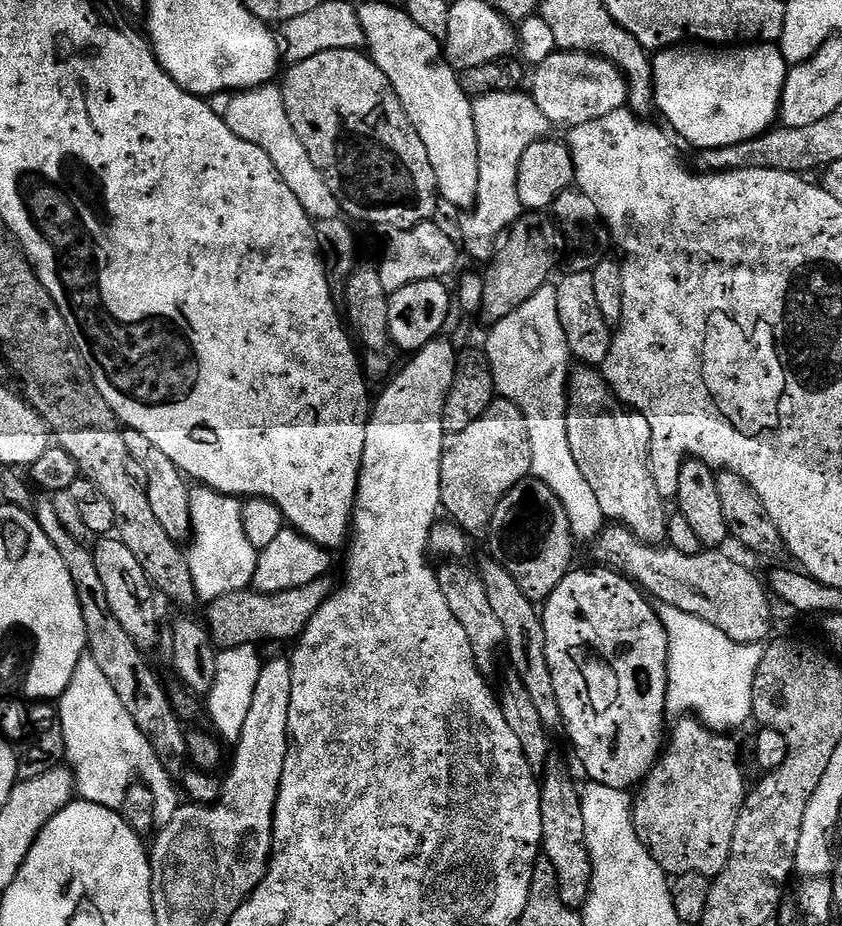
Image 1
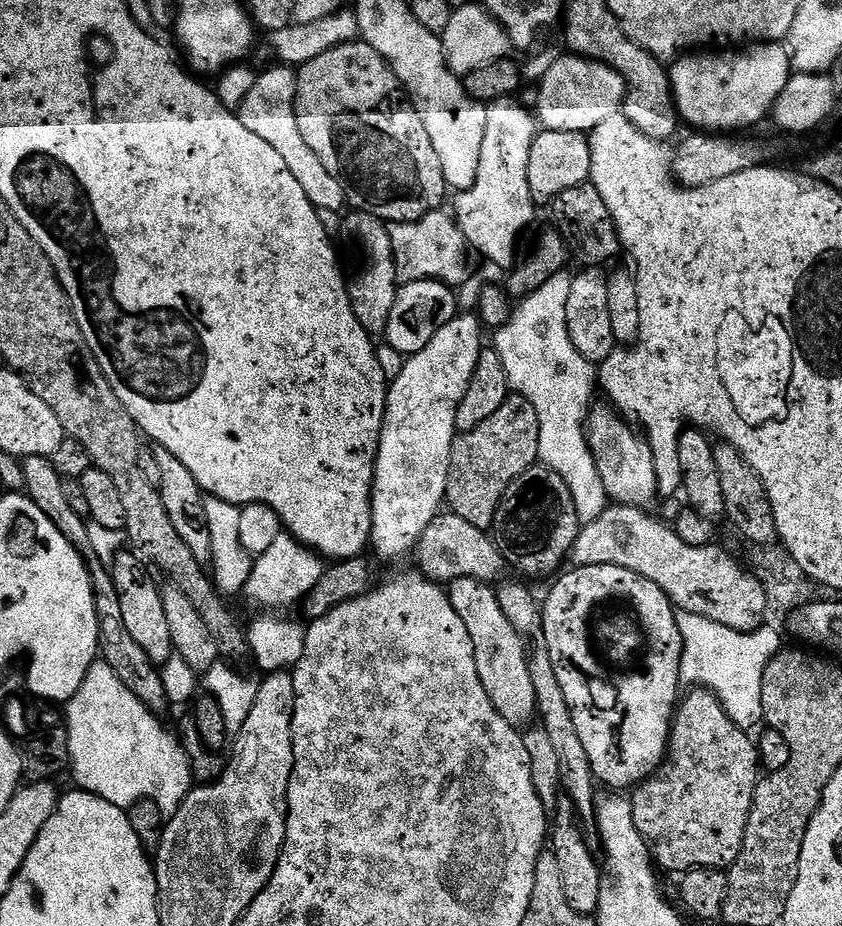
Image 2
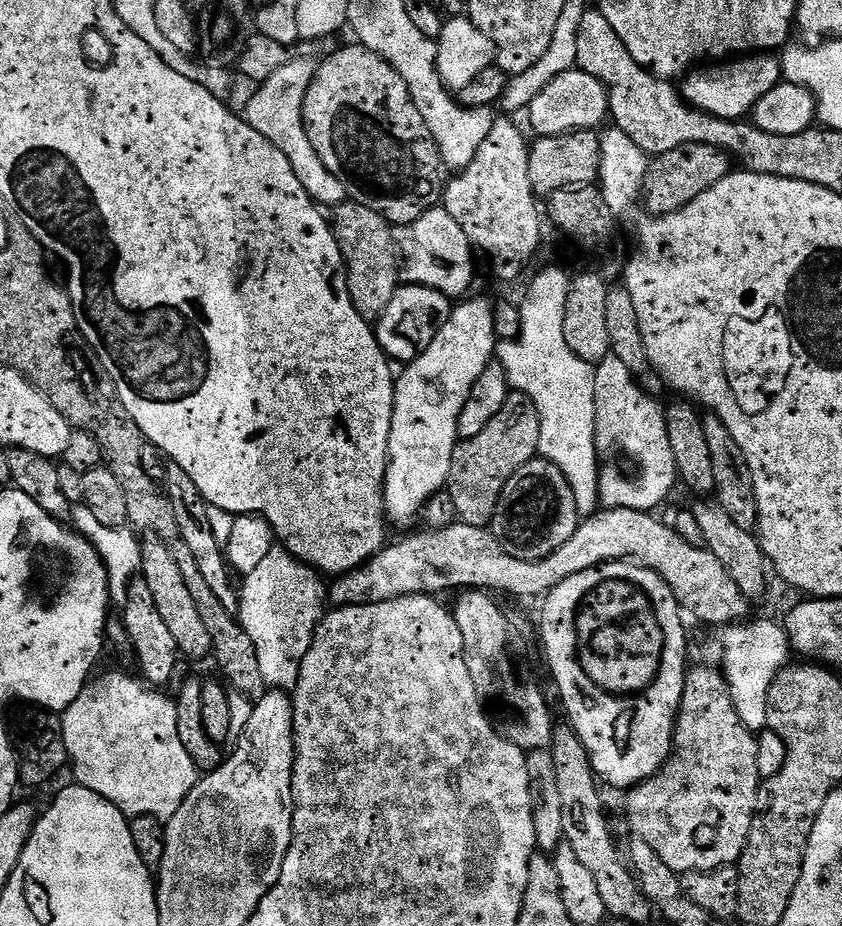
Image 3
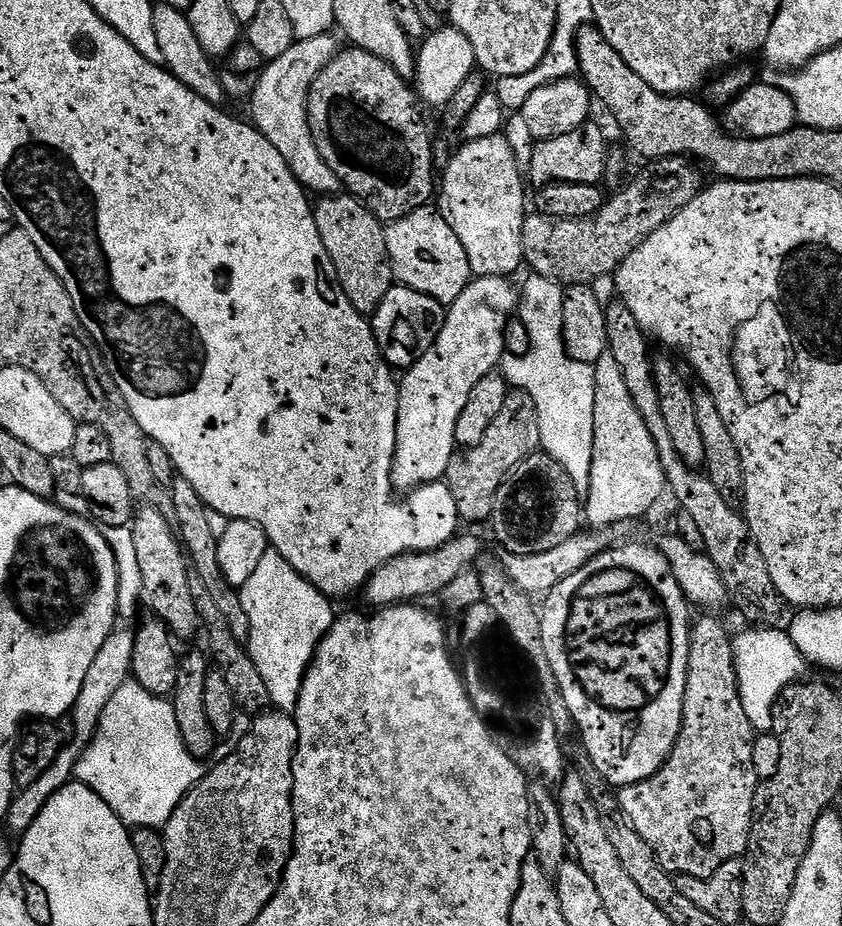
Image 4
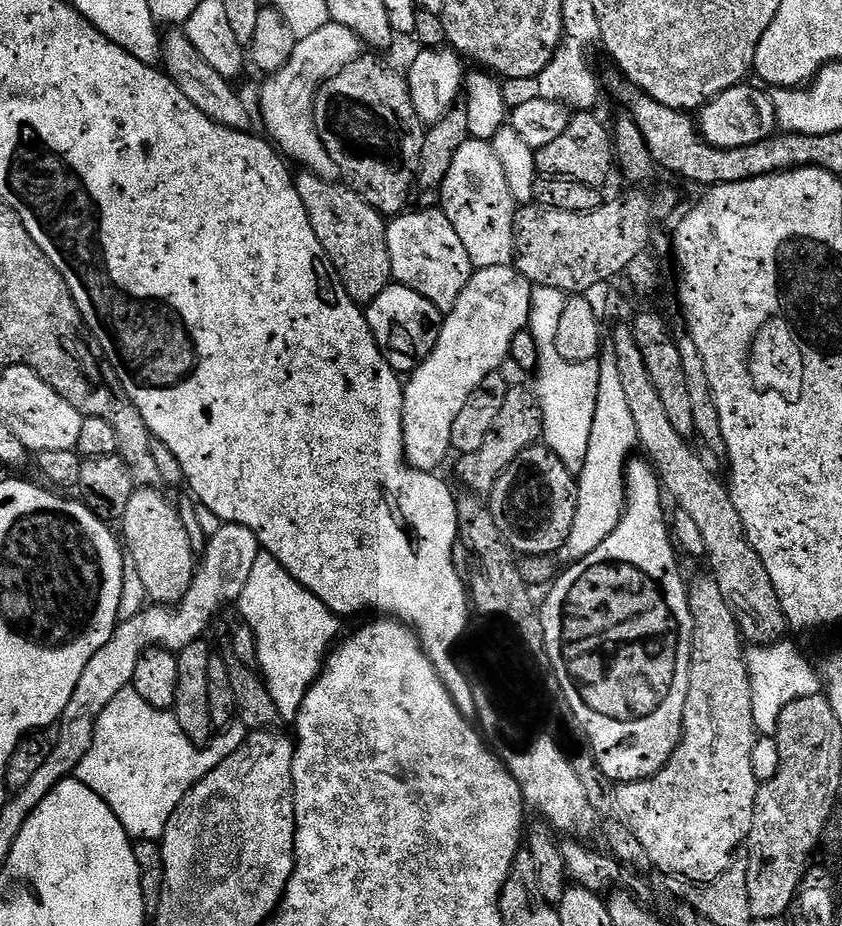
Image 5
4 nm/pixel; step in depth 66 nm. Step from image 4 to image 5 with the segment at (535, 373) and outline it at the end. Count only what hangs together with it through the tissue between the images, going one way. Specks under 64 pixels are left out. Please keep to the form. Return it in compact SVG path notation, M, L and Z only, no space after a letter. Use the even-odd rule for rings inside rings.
M536 286L532 289L532 309L528 319L528 328L532 333L534 342L538 342L538 362L534 369L536 384L534 391L537 400L540 402L540 413L544 419L543 443L548 445L558 458L562 458L564 465L573 474L578 474L586 462L586 454L590 446L590 426L594 426L594 406L598 402L598 386L600 385L600 365L595 359L591 360L568 360L562 354L558 354L556 349L556 339L558 338L558 321L556 316L562 318L560 311L560 297L563 292L550 286Z

